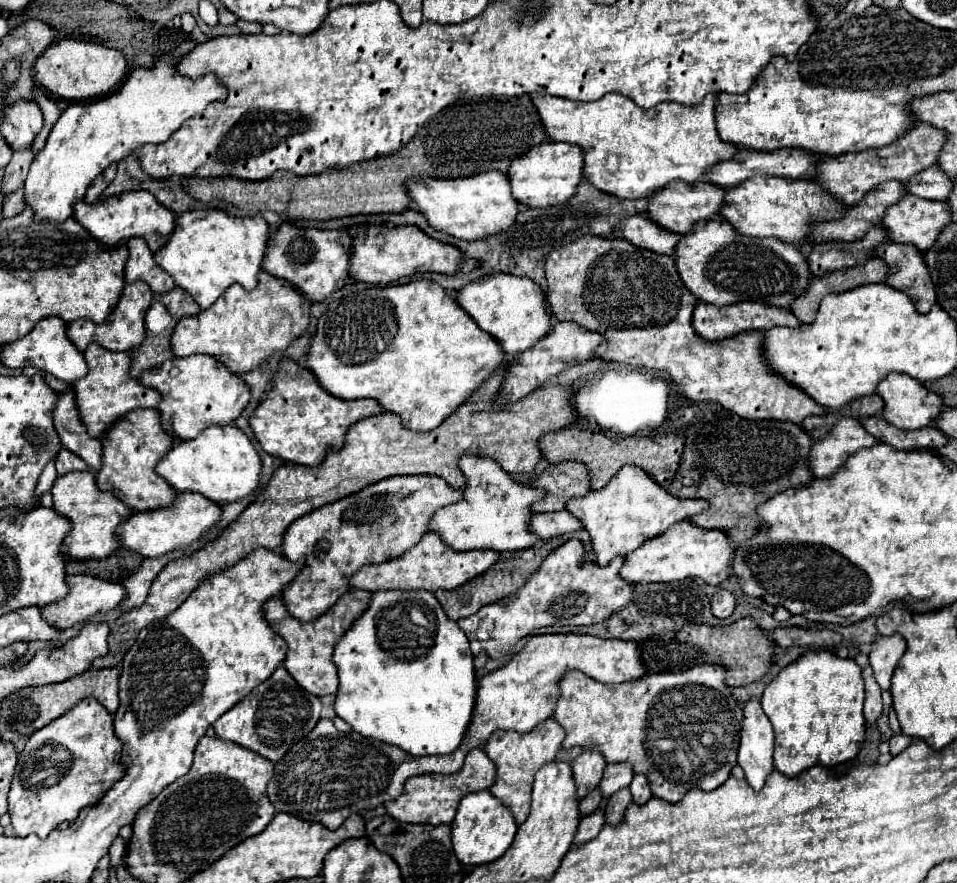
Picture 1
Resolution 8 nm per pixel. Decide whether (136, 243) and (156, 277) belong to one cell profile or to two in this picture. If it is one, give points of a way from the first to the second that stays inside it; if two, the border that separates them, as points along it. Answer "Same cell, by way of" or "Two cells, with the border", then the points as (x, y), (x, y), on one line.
Same cell, by way of (146, 255), (147, 274), (159, 274)

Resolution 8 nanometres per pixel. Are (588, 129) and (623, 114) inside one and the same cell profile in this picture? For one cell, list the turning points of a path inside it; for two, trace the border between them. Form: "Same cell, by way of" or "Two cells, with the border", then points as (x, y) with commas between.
Same cell, by way of (592, 121), (610, 111)

